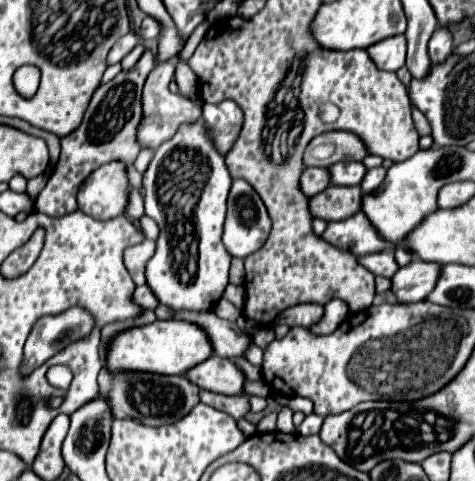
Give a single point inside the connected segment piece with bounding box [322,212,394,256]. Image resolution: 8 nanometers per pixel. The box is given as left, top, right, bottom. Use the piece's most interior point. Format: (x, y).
(355, 235)

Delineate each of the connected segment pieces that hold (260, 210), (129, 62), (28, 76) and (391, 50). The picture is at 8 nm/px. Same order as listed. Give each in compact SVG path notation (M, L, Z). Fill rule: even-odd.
M242 178L232 180L232 188L230 188L230 196L228 196L228 214L226 214L224 234L222 234L222 242L224 242L226 250L236 258L246 258L248 254L256 252L266 242L270 228L272 228L272 222L268 218L266 206L260 200L258 192Z
M136 44L134 48L132 48L132 52L128 52L124 58L122 58L122 70L130 70L136 62L138 62L138 58L140 58L140 54L144 52L144 46L142 44Z
M22 66L14 74L14 86L26 98L34 96L34 92L38 90L38 84L40 84L40 70L36 66Z
M392 36L388 40L380 40L380 44L372 44L372 48L366 48L366 52L380 70L396 72L406 60L406 38Z

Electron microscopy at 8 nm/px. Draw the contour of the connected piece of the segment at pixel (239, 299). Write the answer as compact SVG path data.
M228 284L228 288L224 290L224 298L230 300L234 306L242 308L244 306L244 290L240 286L234 286L234 284Z

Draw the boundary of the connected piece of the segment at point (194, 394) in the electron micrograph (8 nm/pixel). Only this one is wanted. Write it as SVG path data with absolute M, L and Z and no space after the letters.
M102 368L102 372L98 374L98 384L100 394L110 400L114 418L130 418L146 426L174 424L176 420L182 420L200 402L200 388L196 388L184 376L160 376L142 372L110 374L106 368Z

